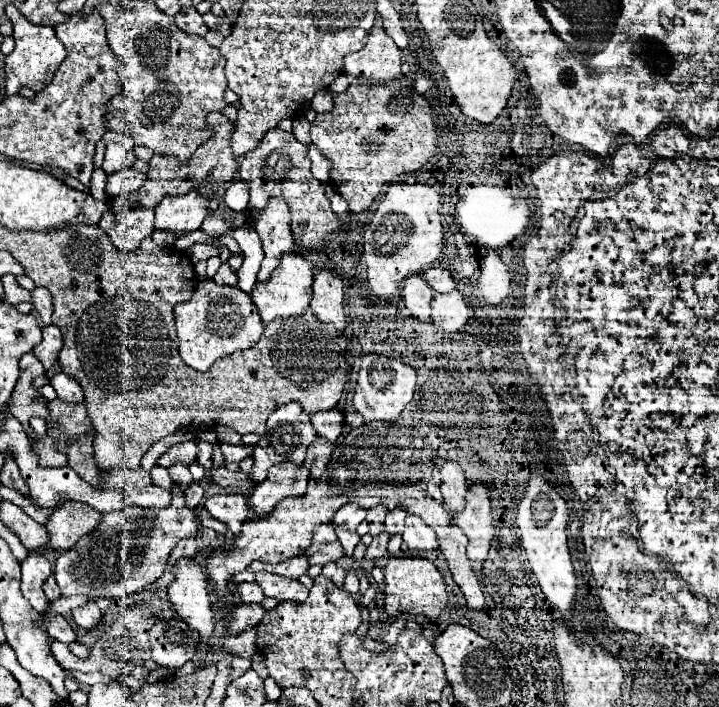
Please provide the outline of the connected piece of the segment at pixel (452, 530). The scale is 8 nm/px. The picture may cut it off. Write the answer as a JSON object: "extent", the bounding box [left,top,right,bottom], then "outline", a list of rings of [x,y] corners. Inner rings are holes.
{"extent":[207,422,485,612],"outline":[[[375,422],[371,424],[369,434],[365,434],[365,440],[355,440],[349,444],[349,452],[347,450],[339,450],[333,452],[333,458],[327,464],[327,470],[323,472],[323,476],[319,480],[311,480],[307,492],[301,498],[285,498],[285,502],[281,502],[281,506],[277,506],[277,510],[273,510],[273,514],[267,514],[265,518],[251,518],[249,522],[245,522],[241,536],[235,538],[233,542],[233,550],[225,550],[223,546],[219,550],[213,552],[213,556],[207,560],[207,568],[209,568],[209,578],[215,584],[215,592],[219,596],[219,600],[215,602],[215,608],[225,602],[227,606],[233,604],[233,596],[227,590],[227,582],[231,580],[233,574],[243,572],[253,560],[263,560],[263,562],[281,562],[287,560],[291,556],[297,556],[301,550],[305,550],[311,544],[311,536],[313,536],[313,528],[315,524],[321,522],[331,522],[333,514],[349,502],[355,504],[363,504],[363,506],[375,506],[375,504],[387,504],[387,506],[407,506],[403,510],[407,510],[409,514],[417,514],[421,516],[429,526],[433,526],[437,538],[439,538],[439,550],[443,552],[447,566],[453,574],[453,580],[457,582],[457,586],[461,588],[465,600],[467,600],[467,608],[479,612],[485,610],[485,594],[483,594],[483,586],[477,578],[477,574],[471,568],[471,562],[465,556],[465,546],[467,546],[467,536],[451,522],[449,512],[443,510],[443,506],[435,506],[435,500],[427,494],[427,482],[433,476],[433,470],[439,468],[439,454],[433,448],[433,444],[423,444],[423,428],[411,428],[405,430],[405,434],[393,436],[393,438],[383,438],[383,422]]]}

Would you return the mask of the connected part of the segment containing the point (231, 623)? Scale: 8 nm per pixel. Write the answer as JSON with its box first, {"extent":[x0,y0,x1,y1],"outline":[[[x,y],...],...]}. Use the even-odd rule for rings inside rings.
{"extent":[227,604,265,634],"outline":[[[237,604],[227,620],[229,634],[239,634],[247,626],[257,626],[265,616],[265,608],[261,604]]]}

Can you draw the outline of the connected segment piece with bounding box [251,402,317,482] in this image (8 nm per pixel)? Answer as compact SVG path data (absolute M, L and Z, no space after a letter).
M289 402L289 404L283 404L279 406L277 410L271 412L269 420L267 420L267 432L259 438L259 442L255 444L255 466L251 470L251 478L257 480L257 482L263 482L267 478L267 472L273 464L279 464L279 462L293 462L293 464L303 464L305 460L305 450L307 446L317 438L311 422L309 422L309 416L303 414L301 410L301 404L297 402Z

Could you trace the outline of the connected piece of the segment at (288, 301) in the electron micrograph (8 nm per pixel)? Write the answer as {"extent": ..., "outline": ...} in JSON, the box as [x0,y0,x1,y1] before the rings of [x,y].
{"extent":[251,252,313,324],"outline":[[[295,252],[285,254],[285,260],[281,260],[271,280],[265,284],[257,284],[255,290],[251,292],[251,300],[257,306],[263,324],[269,324],[275,318],[293,318],[305,314],[309,308],[311,284],[313,284],[313,264]]]}

